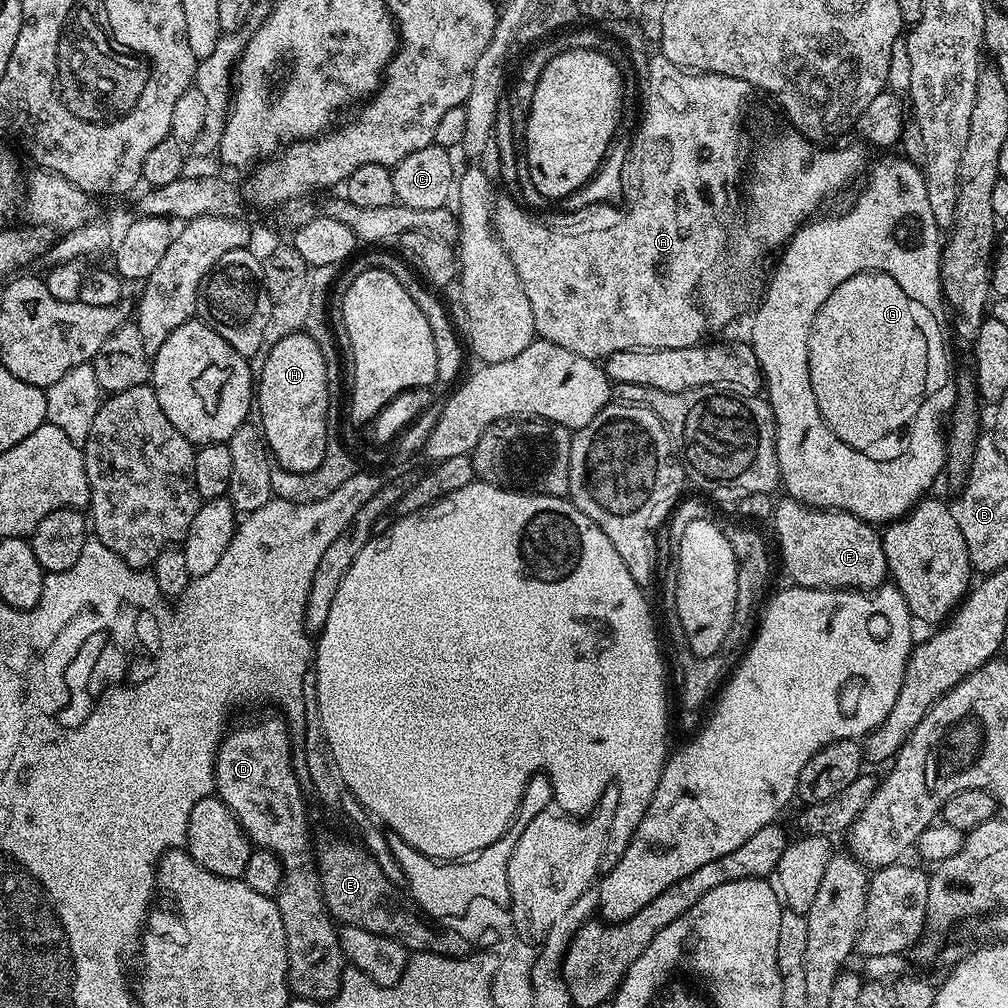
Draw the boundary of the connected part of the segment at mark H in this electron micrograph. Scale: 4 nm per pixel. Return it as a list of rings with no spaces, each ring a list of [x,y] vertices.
[[[299,330],[296,336],[281,335],[281,340],[267,349],[264,365],[258,368],[258,387],[254,392],[254,404],[260,408],[259,427],[268,445],[271,459],[291,472],[309,472],[322,462],[330,443],[328,437],[328,360],[325,349],[318,347],[313,338]]]

